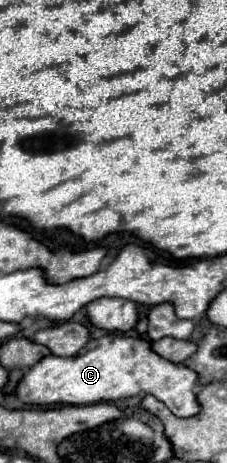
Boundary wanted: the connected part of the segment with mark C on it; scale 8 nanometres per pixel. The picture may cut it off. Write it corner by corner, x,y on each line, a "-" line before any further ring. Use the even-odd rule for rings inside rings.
105,334
103,338
91,340
77,356
45,356
39,364
31,366
17,386
17,398
29,406
77,406
115,402
137,394
153,394
175,416
191,418
199,412
197,396
193,392
195,384
197,374
191,368
157,356
147,340
129,338
123,334

